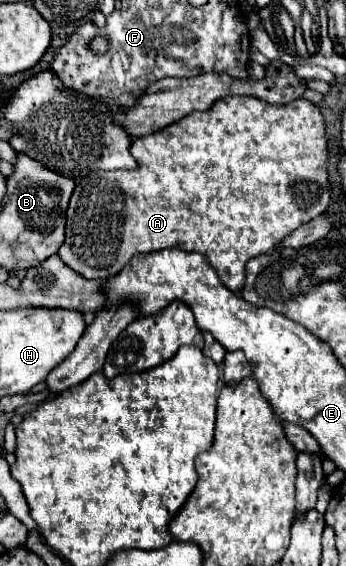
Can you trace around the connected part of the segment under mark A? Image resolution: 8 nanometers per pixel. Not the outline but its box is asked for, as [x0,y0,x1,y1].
[58,97,330,291]

